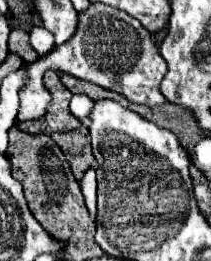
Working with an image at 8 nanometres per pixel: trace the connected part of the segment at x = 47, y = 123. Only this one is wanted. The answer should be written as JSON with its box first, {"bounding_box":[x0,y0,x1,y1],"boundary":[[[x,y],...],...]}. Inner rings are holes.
{"bounding_box":[17,70,81,134],"boundary":[[[53,70],[45,72],[45,86],[53,92],[53,104],[49,106],[45,118],[35,120],[35,122],[23,122],[17,124],[23,130],[27,130],[29,134],[51,134],[51,132],[69,132],[81,126],[81,122],[69,112],[69,100],[71,100],[71,92],[61,84],[59,76]]]}

